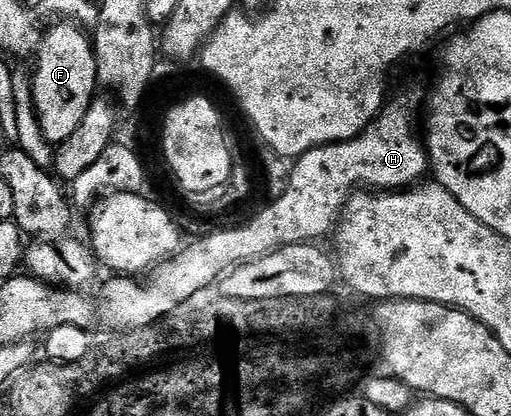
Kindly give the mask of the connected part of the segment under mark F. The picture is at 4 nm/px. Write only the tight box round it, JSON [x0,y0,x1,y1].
[33,23,97,143]

